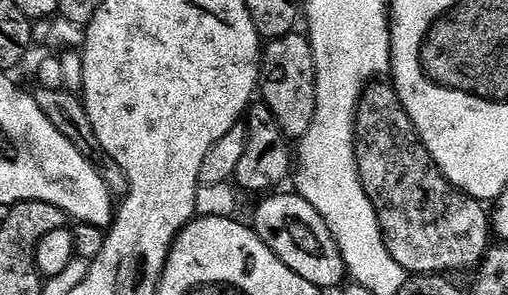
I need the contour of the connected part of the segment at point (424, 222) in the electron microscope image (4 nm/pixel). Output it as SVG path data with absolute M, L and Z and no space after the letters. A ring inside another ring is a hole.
M375 80L366 87L366 91L360 96L356 114L354 116L354 155L356 156L356 164L358 165L358 179L364 188L364 192L368 196L368 200L372 200L372 208L378 217L378 224L384 244L388 248L388 252L392 256L392 260L396 260L396 264L400 264L400 268L406 270L407 275L411 274L449 274L453 275L454 270L473 271L475 267L481 263L486 256L486 251L492 245L492 231L490 225L490 214L488 213L481 201L472 196L468 196L463 190L457 190L454 185L448 181L442 174L442 170L434 163L434 157L428 152L428 148L422 143L422 138L416 132L416 128L412 124L412 120L408 116L408 112L404 108L404 104L400 100L400 96L394 91L393 85L386 80Z

